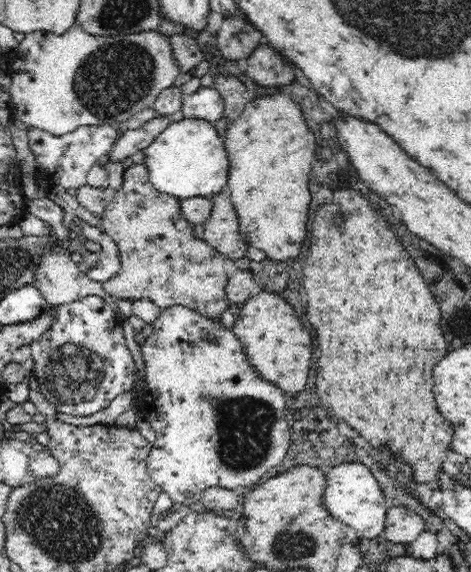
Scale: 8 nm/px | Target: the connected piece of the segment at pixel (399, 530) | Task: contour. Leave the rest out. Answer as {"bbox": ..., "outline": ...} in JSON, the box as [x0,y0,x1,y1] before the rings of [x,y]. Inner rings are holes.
{"bbox":[382,506,426,544],"outline":[[[394,506],[386,512],[382,535],[395,544],[411,544],[426,530],[426,523],[412,509]]]}

